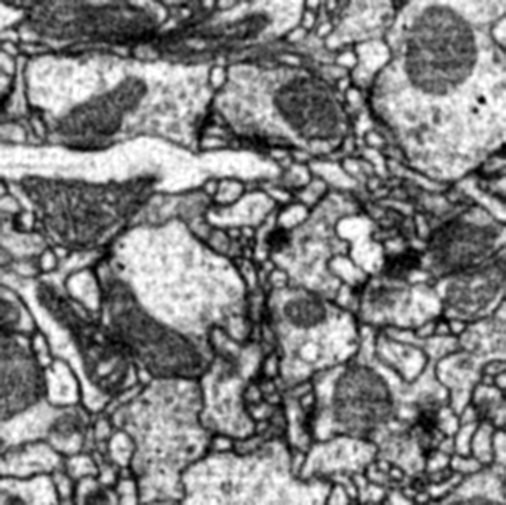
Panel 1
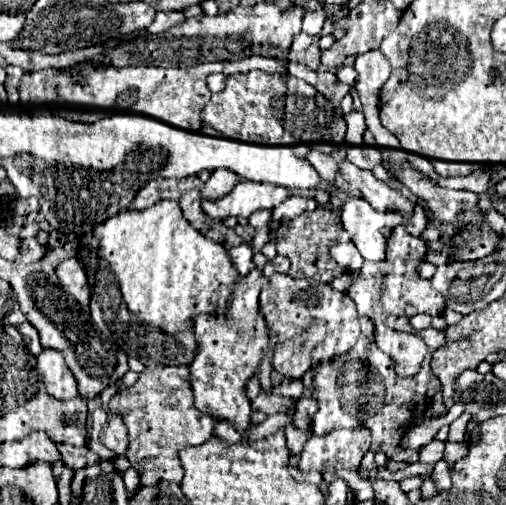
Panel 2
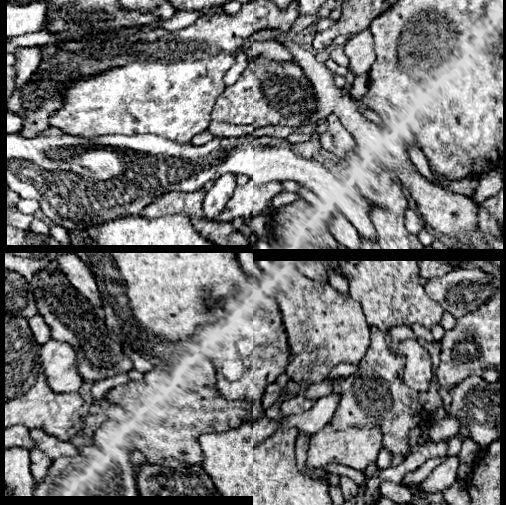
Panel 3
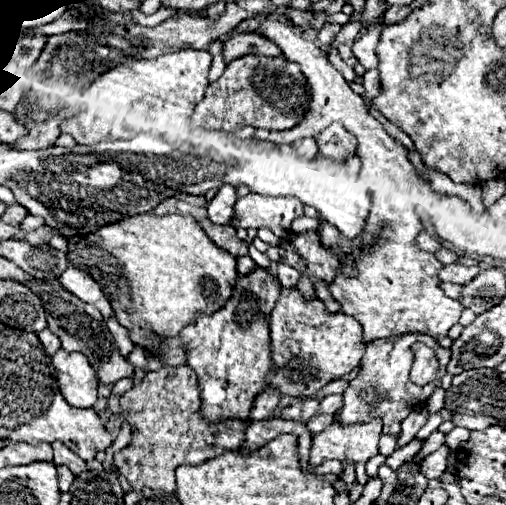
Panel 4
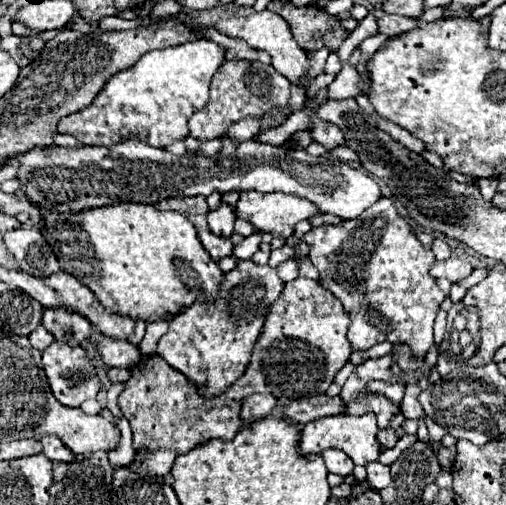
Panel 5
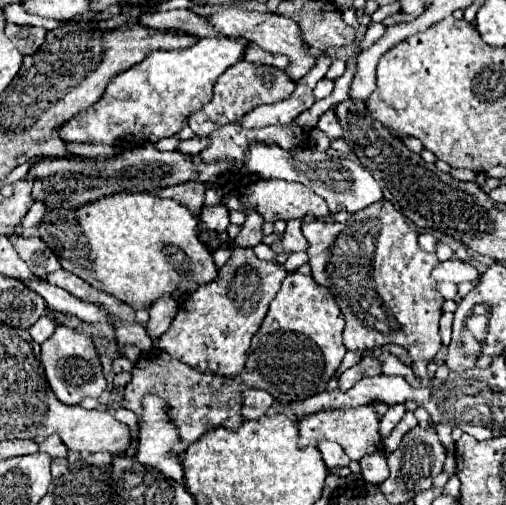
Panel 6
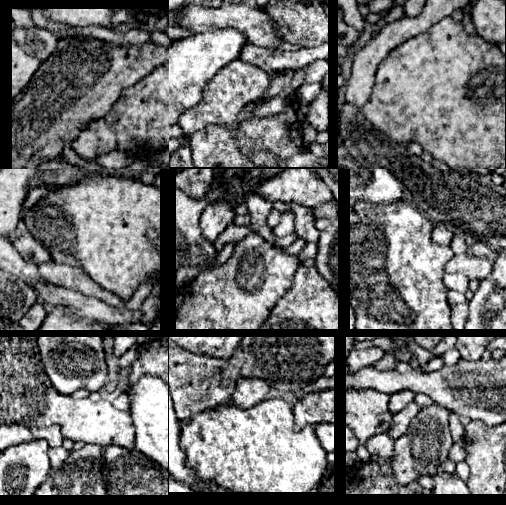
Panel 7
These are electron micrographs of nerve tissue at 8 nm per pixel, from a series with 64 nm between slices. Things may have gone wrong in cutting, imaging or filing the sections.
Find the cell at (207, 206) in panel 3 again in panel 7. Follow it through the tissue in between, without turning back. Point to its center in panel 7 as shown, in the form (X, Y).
(219, 216)

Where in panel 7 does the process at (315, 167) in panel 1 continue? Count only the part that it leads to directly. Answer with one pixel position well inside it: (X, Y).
(384, 259)

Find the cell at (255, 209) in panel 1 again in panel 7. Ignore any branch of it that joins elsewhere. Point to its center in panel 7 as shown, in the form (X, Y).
(296, 185)

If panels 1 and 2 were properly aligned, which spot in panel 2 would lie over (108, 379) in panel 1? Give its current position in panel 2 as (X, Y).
(101, 373)

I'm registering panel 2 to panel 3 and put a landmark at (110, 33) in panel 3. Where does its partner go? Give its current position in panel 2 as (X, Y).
(95, 37)

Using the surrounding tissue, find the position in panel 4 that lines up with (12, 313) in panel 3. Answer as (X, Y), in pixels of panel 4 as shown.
(20, 328)

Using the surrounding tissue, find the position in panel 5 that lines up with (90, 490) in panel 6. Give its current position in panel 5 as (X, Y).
(88, 492)

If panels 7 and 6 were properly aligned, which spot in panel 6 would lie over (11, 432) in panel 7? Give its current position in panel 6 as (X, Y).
(12, 442)

